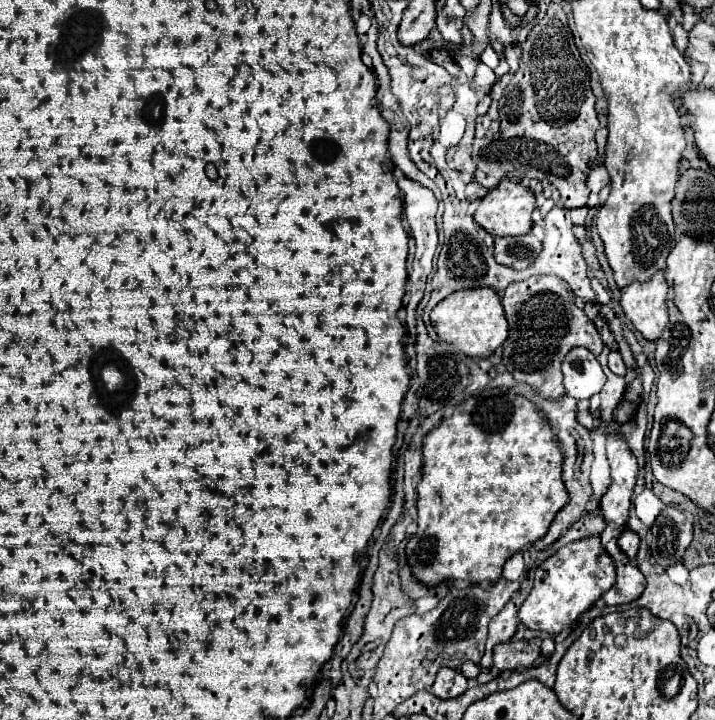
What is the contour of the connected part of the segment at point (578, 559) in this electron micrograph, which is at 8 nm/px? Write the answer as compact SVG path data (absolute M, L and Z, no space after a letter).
M598 537L568 543L560 547L552 557L548 557L542 565L538 565L534 587L518 609L518 621L532 631L558 635L562 629L568 629L580 613L588 611L602 597L602 593L614 585L614 581L614 563L602 549Z

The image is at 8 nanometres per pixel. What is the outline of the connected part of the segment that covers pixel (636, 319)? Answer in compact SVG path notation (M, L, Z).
M658 273L652 281L632 283L622 289L620 307L648 341L656 341L668 323L668 285Z

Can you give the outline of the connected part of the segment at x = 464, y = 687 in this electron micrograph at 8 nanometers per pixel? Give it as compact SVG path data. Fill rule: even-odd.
M444 667L442 671L438 671L430 691L440 699L456 699L468 691L468 681L458 669Z

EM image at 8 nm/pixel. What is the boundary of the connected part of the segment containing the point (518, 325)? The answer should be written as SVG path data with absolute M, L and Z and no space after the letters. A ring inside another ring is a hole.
M554 275L530 277L520 283L506 287L502 295L502 305L510 325L506 343L502 345L502 363L512 373L514 379L532 385L542 397L560 399L564 393L562 385L562 359L574 347L586 347L594 355L600 355L604 343L582 309L574 305L574 293L568 283Z

